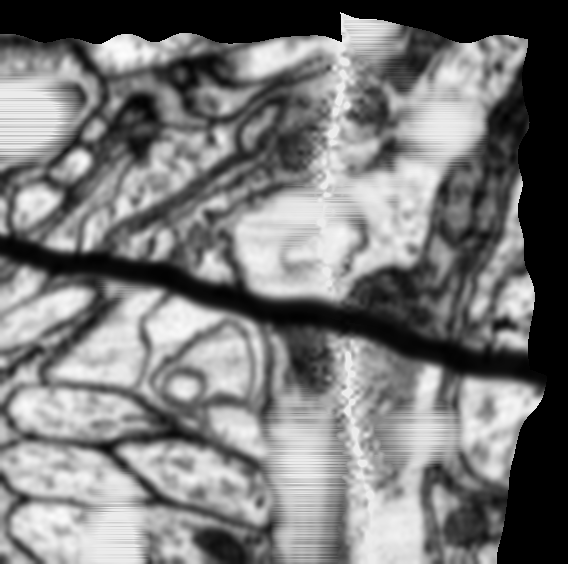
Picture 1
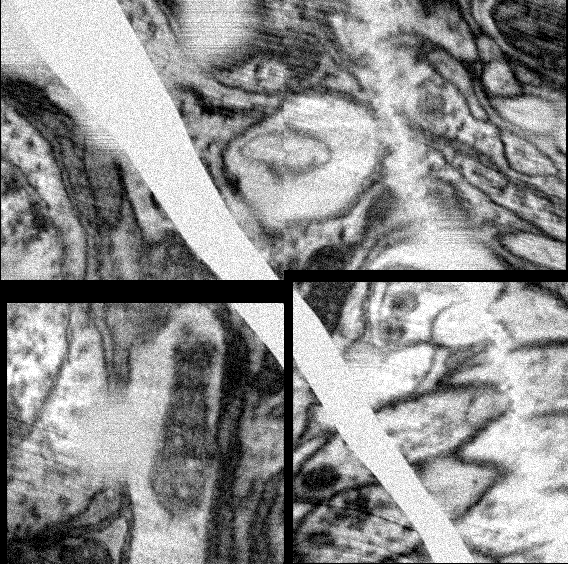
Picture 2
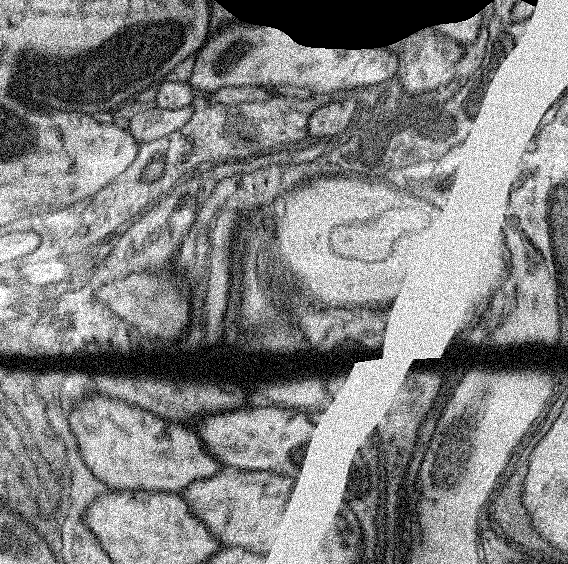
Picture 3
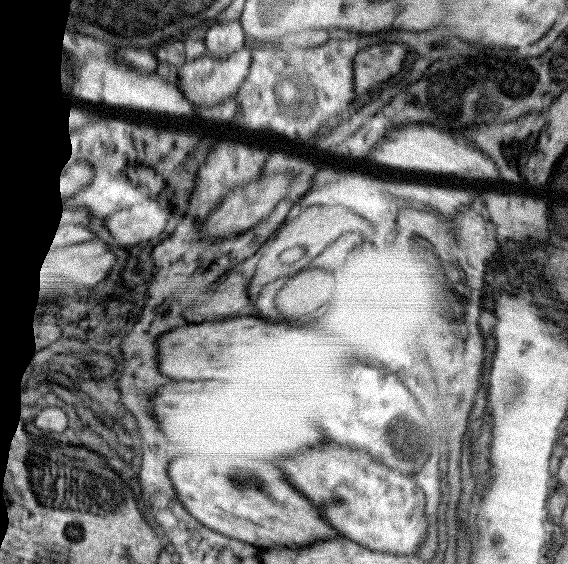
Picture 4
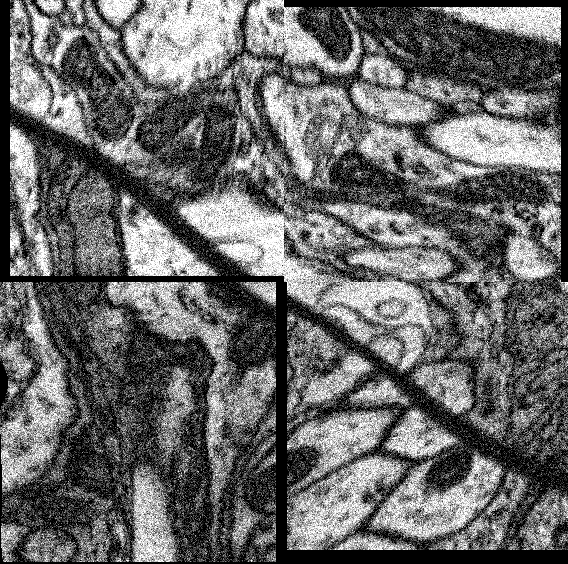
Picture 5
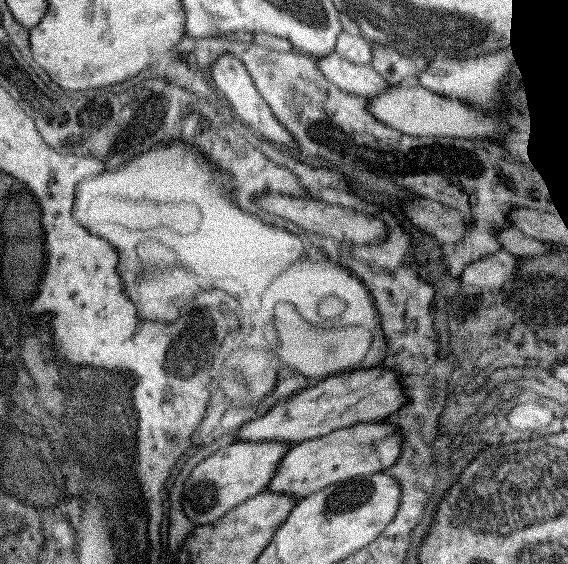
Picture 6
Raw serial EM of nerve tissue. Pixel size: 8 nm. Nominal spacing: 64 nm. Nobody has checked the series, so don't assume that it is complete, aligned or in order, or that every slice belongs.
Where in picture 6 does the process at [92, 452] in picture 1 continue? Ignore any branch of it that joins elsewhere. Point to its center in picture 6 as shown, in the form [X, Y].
[369, 449]

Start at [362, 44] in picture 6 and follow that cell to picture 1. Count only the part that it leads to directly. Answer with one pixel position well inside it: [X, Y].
[76, 162]

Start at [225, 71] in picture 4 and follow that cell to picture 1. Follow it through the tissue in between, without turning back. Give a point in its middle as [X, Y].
[31, 205]

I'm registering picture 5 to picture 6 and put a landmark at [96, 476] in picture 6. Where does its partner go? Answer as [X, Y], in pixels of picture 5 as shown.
[152, 476]

